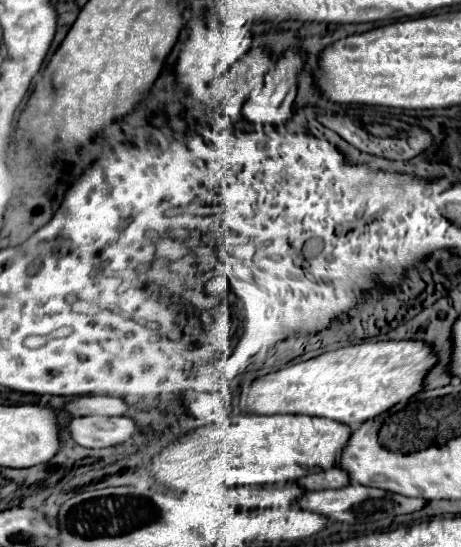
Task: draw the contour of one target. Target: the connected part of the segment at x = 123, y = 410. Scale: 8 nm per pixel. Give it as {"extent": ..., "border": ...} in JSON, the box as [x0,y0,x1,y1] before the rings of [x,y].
{"extent":[68,395,136,448],"border":[[[85,395],[76,398],[82,398],[82,408],[84,408],[84,414],[74,416],[74,420],[68,424],[68,430],[70,430],[76,444],[80,444],[84,448],[108,448],[108,446],[116,446],[116,444],[126,442],[136,432],[136,424],[132,418],[127,416],[128,405],[124,400],[110,396],[110,398],[114,398],[114,416],[106,416],[106,414],[94,414],[92,412],[94,410],[94,398],[98,398],[98,396]]]}

